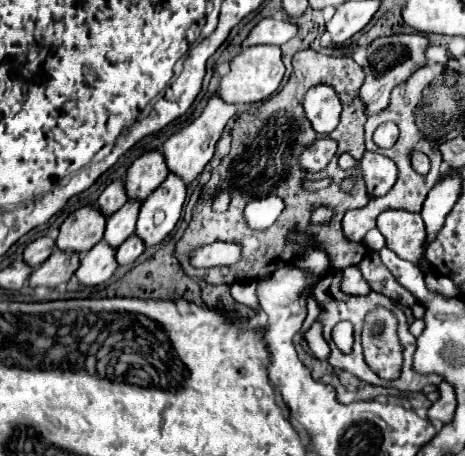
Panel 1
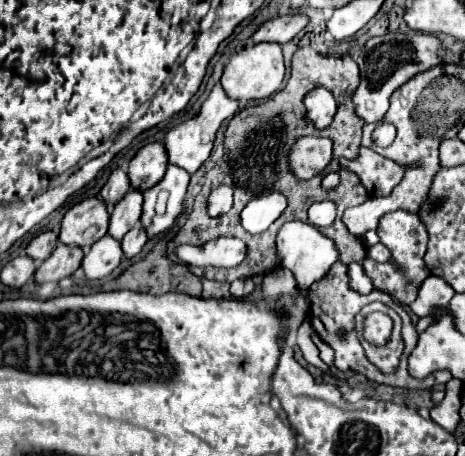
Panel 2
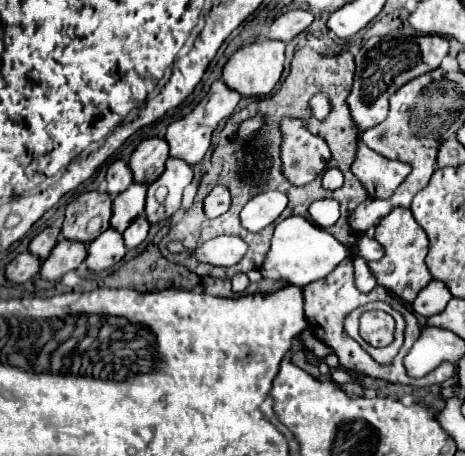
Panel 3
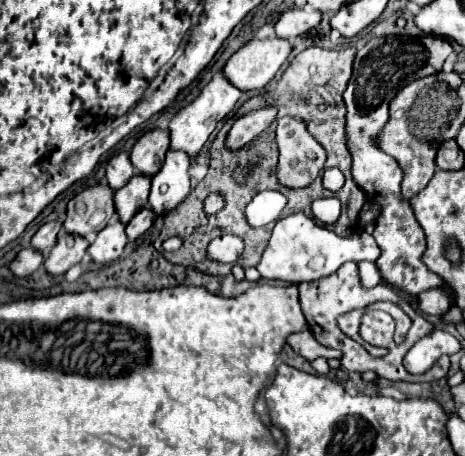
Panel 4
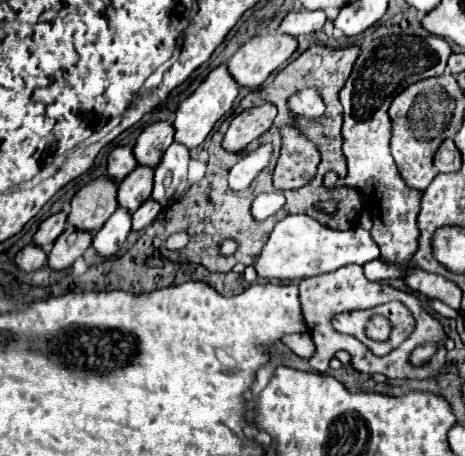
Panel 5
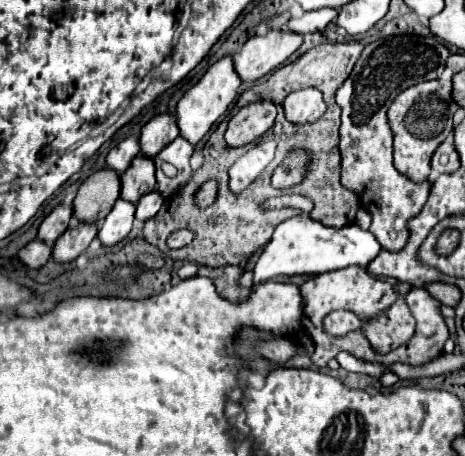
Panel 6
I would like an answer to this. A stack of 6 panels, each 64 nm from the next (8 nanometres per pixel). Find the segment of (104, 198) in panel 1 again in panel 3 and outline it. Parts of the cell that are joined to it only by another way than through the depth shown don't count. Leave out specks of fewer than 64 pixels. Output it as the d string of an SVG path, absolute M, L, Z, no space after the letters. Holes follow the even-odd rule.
M118 158L108 166L106 180L108 180L108 194L118 196L122 190L126 190L132 184L132 170L122 158Z

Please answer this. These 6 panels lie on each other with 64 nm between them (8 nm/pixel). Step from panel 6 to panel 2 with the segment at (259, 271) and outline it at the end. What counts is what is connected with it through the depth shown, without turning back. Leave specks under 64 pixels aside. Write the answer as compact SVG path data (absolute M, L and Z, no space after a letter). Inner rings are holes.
M288 220L280 226L278 236L276 236L276 268L286 268L294 274L298 288L304 292L312 282L320 280L326 276L326 272L332 268L334 262L338 262L338 248L336 244L324 236L322 232L318 232L318 228L314 228L308 222L302 220ZM366 244L366 256L376 260L376 262L388 262L390 260L390 250L384 246L384 244L374 244L374 246L368 246Z

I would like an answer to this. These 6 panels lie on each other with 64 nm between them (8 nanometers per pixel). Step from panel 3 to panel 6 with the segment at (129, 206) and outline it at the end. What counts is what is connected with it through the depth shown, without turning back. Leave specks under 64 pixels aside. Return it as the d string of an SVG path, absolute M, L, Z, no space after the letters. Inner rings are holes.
M138 154L136 160L132 160L132 164L128 166L128 170L122 172L120 182L122 182L120 196L124 196L124 200L136 204L140 200L140 196L144 196L156 188L154 160L150 156Z

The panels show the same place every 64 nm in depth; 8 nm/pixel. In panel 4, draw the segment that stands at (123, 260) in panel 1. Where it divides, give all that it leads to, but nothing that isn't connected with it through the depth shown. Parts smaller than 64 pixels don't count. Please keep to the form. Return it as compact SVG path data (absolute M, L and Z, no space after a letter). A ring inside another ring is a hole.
M142 208L140 212L136 212L136 216L128 222L128 226L126 226L126 236L130 238L130 240L138 240L144 232L148 232L148 228L154 224L154 218L156 218L156 214L152 212L152 208Z

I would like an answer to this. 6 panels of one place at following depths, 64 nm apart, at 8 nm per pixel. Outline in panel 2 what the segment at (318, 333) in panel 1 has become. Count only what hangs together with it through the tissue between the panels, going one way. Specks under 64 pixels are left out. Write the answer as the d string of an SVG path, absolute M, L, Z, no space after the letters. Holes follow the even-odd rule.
M312 334L312 342L318 346L318 350L320 350L320 358L324 360L324 364L332 366L332 364L334 364L334 352L332 352L332 348L328 348L328 344L322 342L318 334Z

